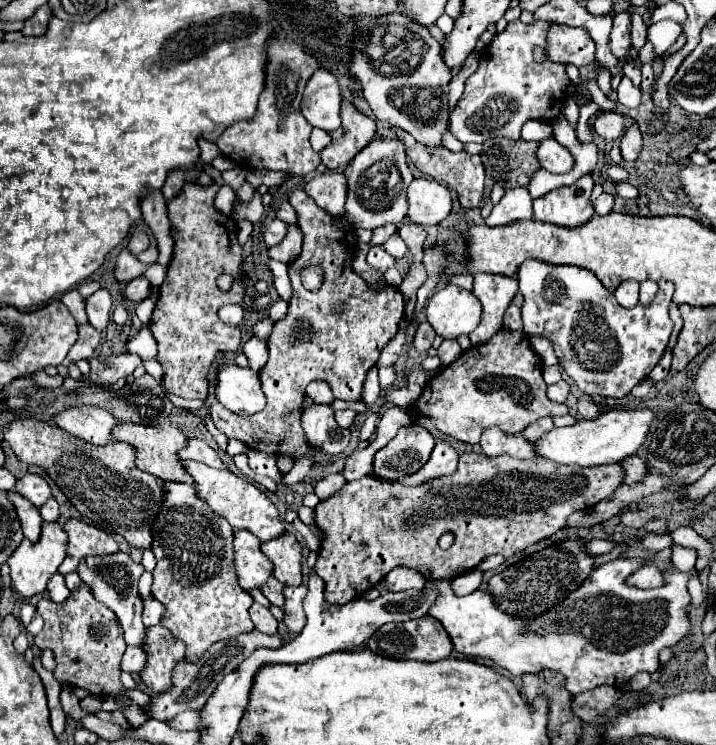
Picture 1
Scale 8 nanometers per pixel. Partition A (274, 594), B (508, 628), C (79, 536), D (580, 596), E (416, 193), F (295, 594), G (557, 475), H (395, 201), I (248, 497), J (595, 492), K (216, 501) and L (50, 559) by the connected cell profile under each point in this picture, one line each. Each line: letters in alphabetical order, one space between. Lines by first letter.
A
B D
C
E
F
G J
H
I K
L

